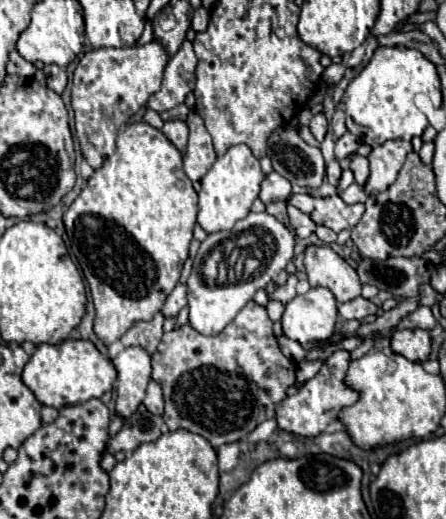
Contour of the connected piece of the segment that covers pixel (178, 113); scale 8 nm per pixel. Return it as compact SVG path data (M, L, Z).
M185 103L183 105L177 105L175 109L169 109L169 111L161 113L163 121L169 121L169 119L181 119L181 121L185 121L187 115L189 115L189 107Z

